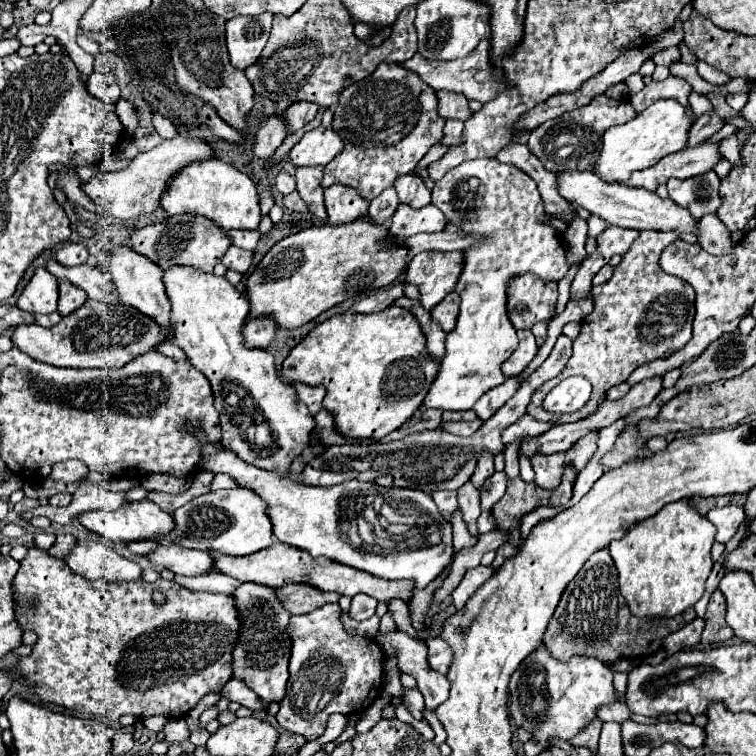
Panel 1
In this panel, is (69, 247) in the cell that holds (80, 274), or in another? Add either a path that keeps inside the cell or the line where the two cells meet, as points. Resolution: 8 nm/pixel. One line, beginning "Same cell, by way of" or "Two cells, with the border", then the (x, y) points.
Two cells, with the border (54, 258), (59, 263), (61, 263), (61, 265), (66, 266), (83, 265), (83, 263), (89, 261)

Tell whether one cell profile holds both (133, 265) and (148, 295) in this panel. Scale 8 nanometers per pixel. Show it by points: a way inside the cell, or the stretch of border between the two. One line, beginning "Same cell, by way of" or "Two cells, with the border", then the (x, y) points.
Same cell, by way of (143, 277)

